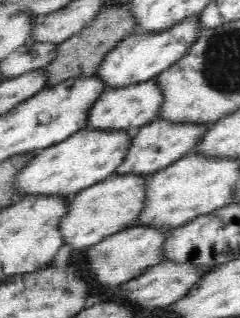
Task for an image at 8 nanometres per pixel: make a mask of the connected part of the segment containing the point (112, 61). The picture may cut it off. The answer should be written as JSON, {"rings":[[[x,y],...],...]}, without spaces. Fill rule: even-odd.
{"rings":[[[196,18],[196,21],[184,21],[181,25],[173,26],[172,29],[165,30],[163,33],[130,35],[105,54],[93,76],[100,81],[102,88],[106,89],[126,88],[153,80],[157,74],[168,70],[168,67],[188,52],[188,47],[199,33]]]}

